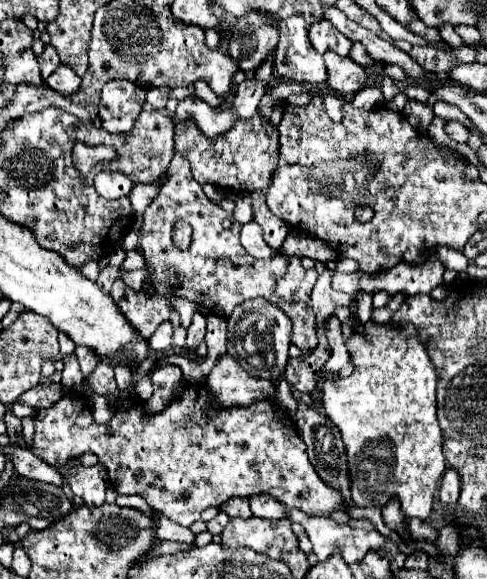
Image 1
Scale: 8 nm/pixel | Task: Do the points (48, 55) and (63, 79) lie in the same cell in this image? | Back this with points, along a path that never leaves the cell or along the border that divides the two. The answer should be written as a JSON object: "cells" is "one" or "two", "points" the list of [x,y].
{"cells":"two","points":[[44,80],[47,80],[47,77],[62,64]]}

